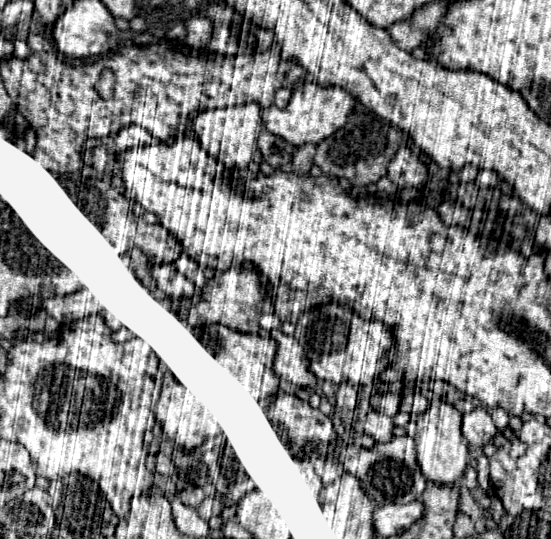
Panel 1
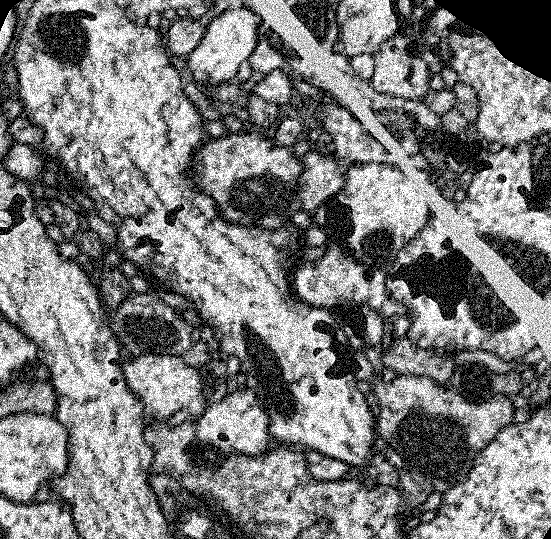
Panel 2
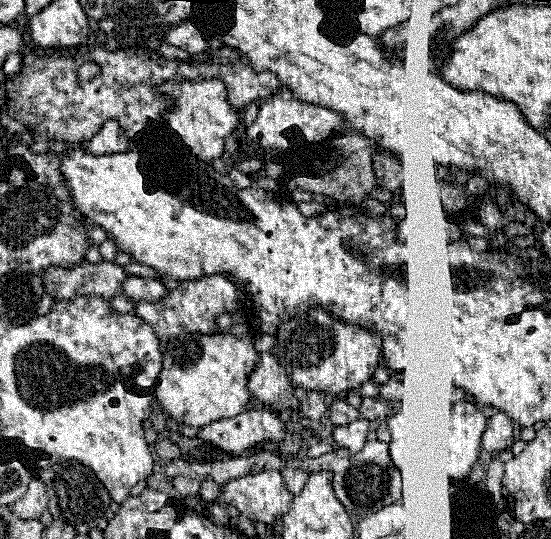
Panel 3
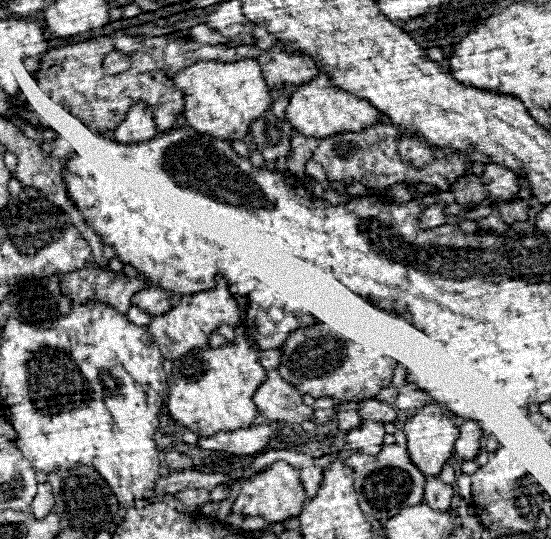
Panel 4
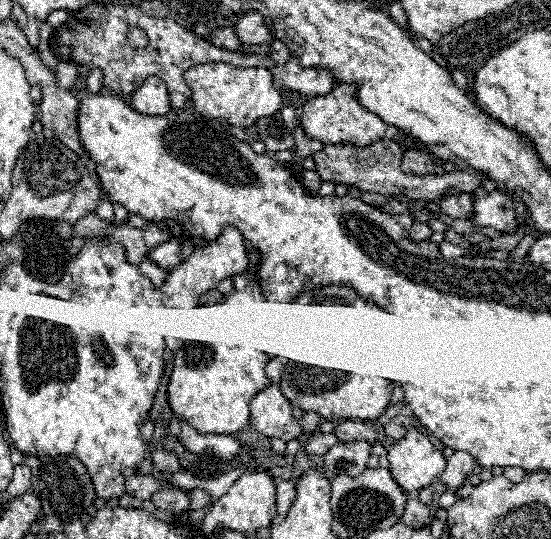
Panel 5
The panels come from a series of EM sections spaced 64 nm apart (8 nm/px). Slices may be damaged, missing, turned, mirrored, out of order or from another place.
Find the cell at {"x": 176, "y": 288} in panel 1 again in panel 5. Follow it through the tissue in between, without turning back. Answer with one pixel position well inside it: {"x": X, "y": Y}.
{"x": 168, "y": 256}

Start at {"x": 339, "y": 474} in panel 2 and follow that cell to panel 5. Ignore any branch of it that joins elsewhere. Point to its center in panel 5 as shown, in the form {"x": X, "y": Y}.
{"x": 153, "y": 100}

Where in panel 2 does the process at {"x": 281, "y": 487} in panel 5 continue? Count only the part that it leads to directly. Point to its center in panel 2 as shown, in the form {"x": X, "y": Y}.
{"x": 363, "y": 64}

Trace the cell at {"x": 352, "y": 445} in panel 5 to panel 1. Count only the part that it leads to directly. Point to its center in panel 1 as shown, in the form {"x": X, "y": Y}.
{"x": 376, "y": 425}

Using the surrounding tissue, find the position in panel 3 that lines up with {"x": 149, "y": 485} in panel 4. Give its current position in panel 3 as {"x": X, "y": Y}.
{"x": 141, "y": 476}

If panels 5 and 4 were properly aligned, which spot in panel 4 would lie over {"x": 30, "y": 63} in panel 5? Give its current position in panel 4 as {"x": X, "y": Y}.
{"x": 2, "y": 129}

